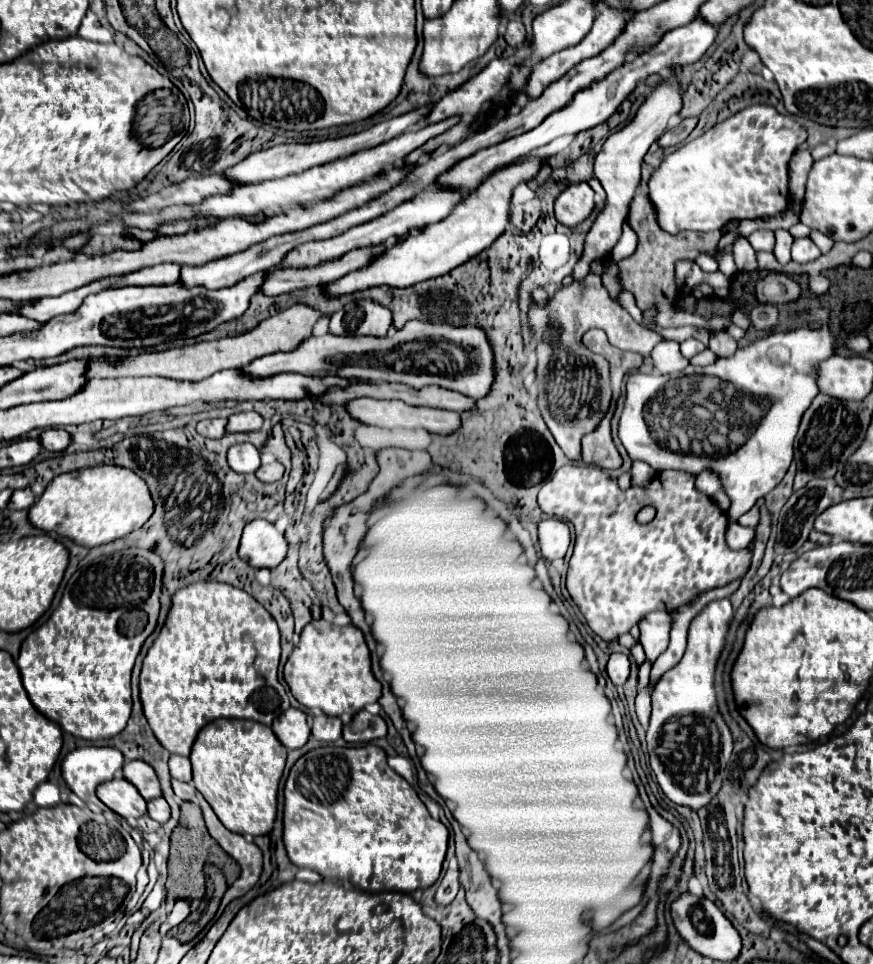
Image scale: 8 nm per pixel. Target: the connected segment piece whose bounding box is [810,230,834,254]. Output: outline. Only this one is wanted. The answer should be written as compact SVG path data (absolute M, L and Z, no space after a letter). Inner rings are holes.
M813 230L810 234L810 238L818 246L822 254L827 253L834 244L831 238L818 230Z

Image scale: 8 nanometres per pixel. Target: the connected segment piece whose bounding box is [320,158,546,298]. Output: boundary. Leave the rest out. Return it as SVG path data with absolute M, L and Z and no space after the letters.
M522 158L514 164L498 168L492 176L484 178L484 182L466 194L460 204L440 222L428 224L420 232L406 236L404 240L394 242L382 254L378 254L366 268L358 268L348 272L346 276L322 284L322 292L330 298L340 298L346 294L354 294L374 286L392 286L392 288L408 288L412 284L438 278L468 262L472 256L478 256L482 250L490 248L506 230L510 222L510 200L512 192L520 182L530 182L538 176L546 158Z

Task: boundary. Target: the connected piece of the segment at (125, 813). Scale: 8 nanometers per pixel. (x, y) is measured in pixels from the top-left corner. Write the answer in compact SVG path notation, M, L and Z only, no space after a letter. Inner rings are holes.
M122 776L98 786L96 796L122 818L140 818L146 814L146 802L140 792Z

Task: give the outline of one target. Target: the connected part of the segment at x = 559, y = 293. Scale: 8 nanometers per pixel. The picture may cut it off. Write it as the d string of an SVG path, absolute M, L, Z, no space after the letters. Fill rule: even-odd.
M592 274L580 282L572 282L570 286L560 286L546 304L538 304L536 300L532 300L528 310L528 326L532 332L532 342L536 346L536 358L538 358L536 364L536 382L540 384L538 408L556 444L564 450L564 454L572 462L580 462L582 454L582 460L586 464L594 464L596 468L602 470L620 468L622 458L616 446L602 446L602 442L606 440L602 440L602 428L598 428L598 424L602 422L602 418L610 408L612 390L614 394L620 394L624 376L642 366L640 356L644 356L644 360L648 362L654 346L664 338L640 326L624 308L616 304L616 300L612 300L600 276ZM590 328L602 328L608 334L608 338L602 330L590 330ZM622 350L638 352L640 356L622 354ZM610 372L612 372L612 388L610 388Z

